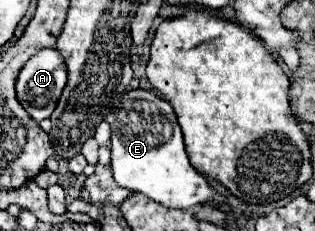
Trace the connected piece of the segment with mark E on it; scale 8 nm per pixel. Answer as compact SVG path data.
M126 91L118 105L106 115L106 121L112 131L110 165L118 185L138 191L164 207L192 207L216 199L208 181L188 161L172 105L154 91Z

